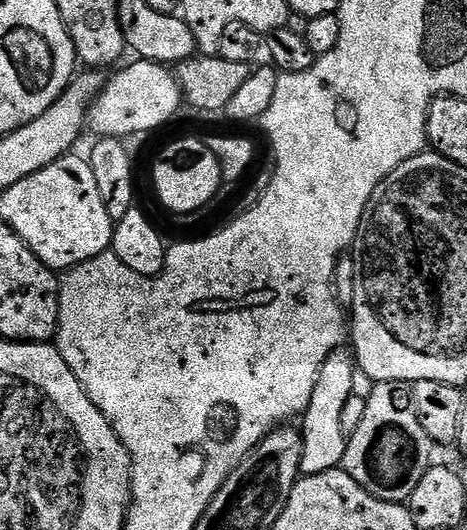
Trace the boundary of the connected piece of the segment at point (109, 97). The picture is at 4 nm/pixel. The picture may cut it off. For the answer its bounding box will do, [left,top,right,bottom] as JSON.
[88,59,184,139]

